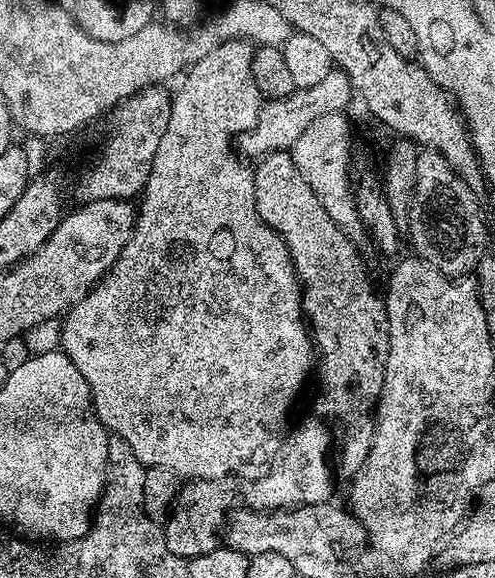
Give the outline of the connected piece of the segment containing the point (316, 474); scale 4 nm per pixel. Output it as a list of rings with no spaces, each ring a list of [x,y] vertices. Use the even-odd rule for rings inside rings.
[[[309,422],[297,431],[294,429],[286,437],[275,465],[248,483],[248,505],[252,509],[272,512],[298,506],[323,506],[330,501],[329,430],[321,422]]]

